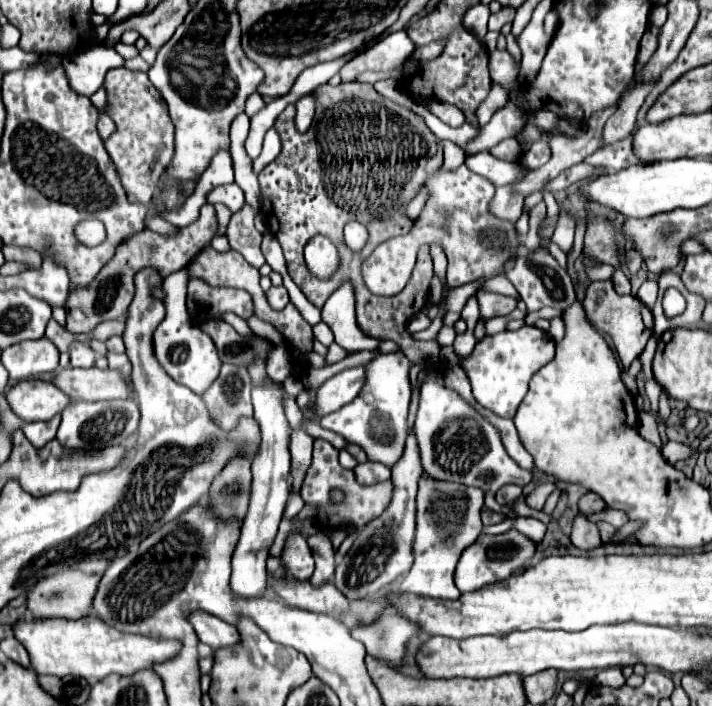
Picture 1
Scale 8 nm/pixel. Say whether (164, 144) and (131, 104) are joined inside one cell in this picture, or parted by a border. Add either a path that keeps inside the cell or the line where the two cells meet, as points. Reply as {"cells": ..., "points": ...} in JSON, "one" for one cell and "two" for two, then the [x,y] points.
{"cells":"one","points":[[143,125]]}

